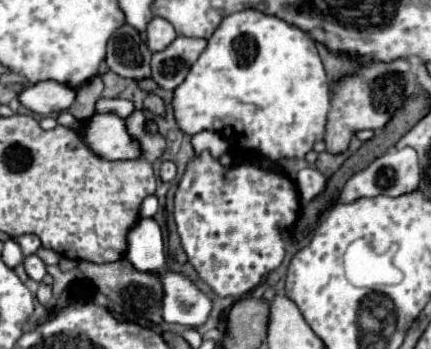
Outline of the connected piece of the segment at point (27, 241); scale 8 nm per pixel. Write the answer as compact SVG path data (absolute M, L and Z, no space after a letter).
M21 235L21 237L17 237L17 243L21 245L25 257L31 255L31 253L35 253L41 247L41 241L39 241L37 235Z

